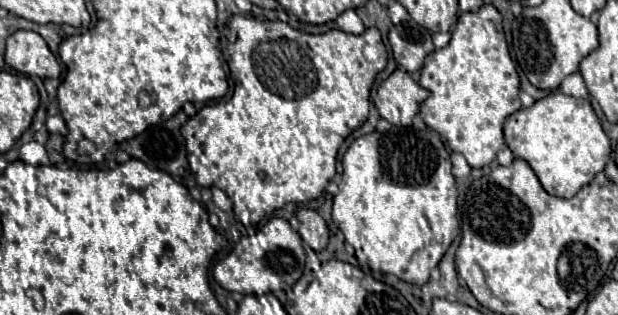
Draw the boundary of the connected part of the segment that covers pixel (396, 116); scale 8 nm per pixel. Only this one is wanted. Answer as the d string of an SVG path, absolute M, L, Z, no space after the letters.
M397 68L377 90L375 108L393 126L411 126L413 116L429 92L421 88L403 68Z

